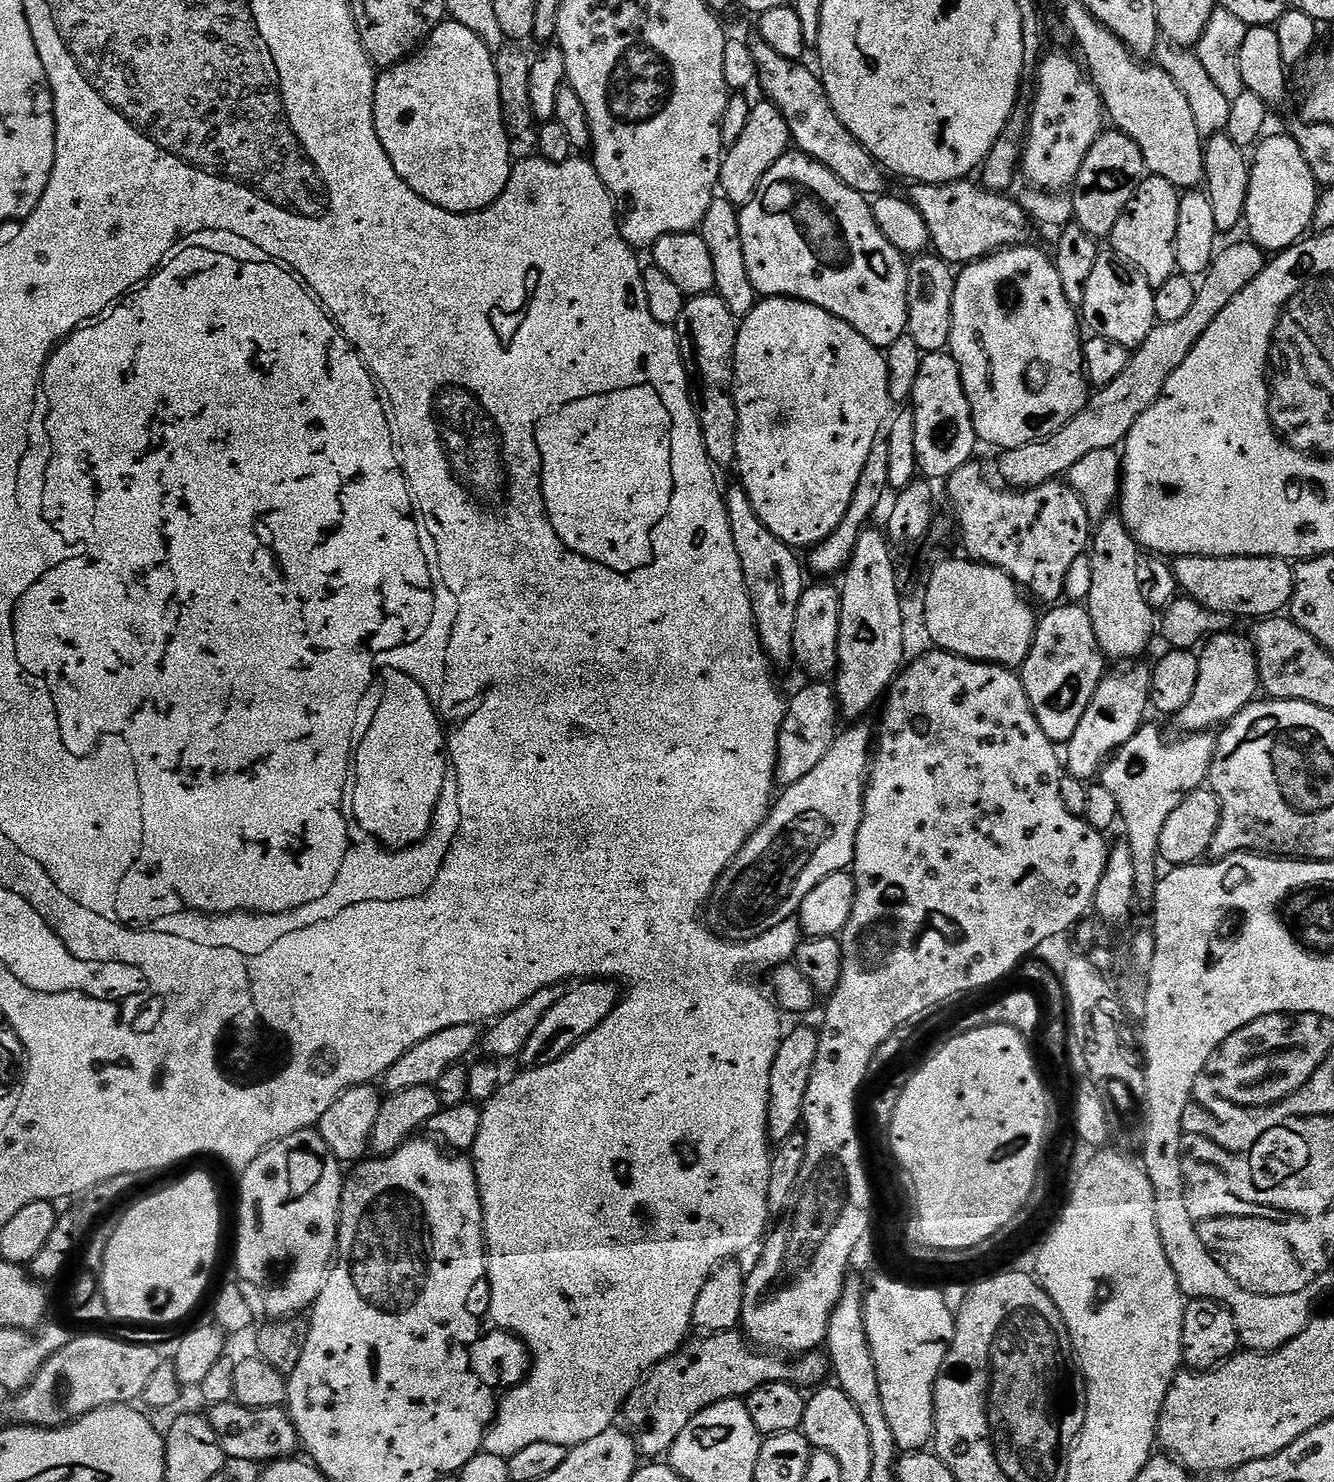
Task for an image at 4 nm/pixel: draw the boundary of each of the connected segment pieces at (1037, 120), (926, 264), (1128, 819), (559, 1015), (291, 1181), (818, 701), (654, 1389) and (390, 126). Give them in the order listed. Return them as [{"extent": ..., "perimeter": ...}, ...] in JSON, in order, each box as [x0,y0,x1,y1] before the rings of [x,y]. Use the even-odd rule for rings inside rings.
[{"extent":[1022,52,1106,193],"perimeter":[[[1050,52],[1041,59],[1034,77],[1036,97],[1030,103],[1022,176],[1031,187],[1059,193],[1075,182],[1090,146],[1094,146],[1105,127],[1106,113],[1083,63],[1075,55]]]},{"extent":[907,254,957,353],"perimeter":[[[921,254],[907,261],[908,331],[910,338],[920,347],[921,353],[942,352],[952,343],[952,303],[957,273],[953,265],[938,254]]]},{"extent":[1098,727,1216,901],"perimeter":[[[1140,727],[1134,738],[1122,745],[1104,765],[1098,777],[1099,783],[1110,790],[1117,803],[1119,819],[1122,824],[1124,822],[1122,836],[1134,858],[1136,895],[1141,901],[1151,901],[1156,895],[1156,864],[1160,855],[1158,838],[1162,838],[1162,826],[1184,795],[1207,781],[1216,749],[1216,736],[1211,731],[1176,735],[1180,736],[1163,736],[1156,728]]]},{"extent":[518,978,622,1070],"perimeter":[[[589,978],[573,983],[564,991],[562,998],[550,1006],[546,1018],[538,1022],[538,1030],[530,1034],[530,1042],[526,1042],[518,1057],[519,1063],[524,1063],[525,1069],[535,1070],[558,1062],[558,1058],[562,1058],[578,1042],[588,1037],[616,1009],[622,999],[622,992],[615,987],[619,988],[608,978]]]},{"extent":[236,1128,346,1319],"perimeter":[[[310,1128],[290,1134],[278,1143],[271,1144],[249,1168],[243,1169],[241,1176],[244,1177],[240,1180],[240,1225],[236,1228],[236,1272],[246,1283],[253,1284],[256,1288],[266,1288],[264,1304],[269,1317],[283,1319],[289,1314],[303,1313],[300,1312],[303,1308],[304,1311],[311,1309],[322,1286],[328,1280],[328,1273],[336,1255],[336,1235],[340,1233],[340,1195],[346,1179],[345,1173],[343,1171],[340,1173],[340,1171],[342,1171],[342,1165],[330,1150],[330,1146],[326,1146],[319,1131]]]},{"extent":[776,682,842,786],"perimeter":[[[808,682],[787,701],[782,730],[776,751],[776,778],[781,785],[787,786],[806,778],[822,758],[832,749],[838,735],[836,723],[842,717],[836,702],[836,690],[828,682]]]},{"extent":[622,1331,826,1458],"perimeter":[[[739,1331],[700,1334],[689,1339],[684,1347],[668,1356],[647,1376],[631,1394],[622,1409],[622,1420],[630,1433],[639,1455],[660,1458],[686,1430],[689,1422],[702,1410],[714,1406],[719,1400],[747,1398],[758,1386],[773,1384],[776,1380],[797,1386],[816,1386],[826,1376],[826,1360],[819,1351],[801,1355],[791,1364],[791,1359],[780,1354],[769,1354],[750,1346],[747,1336]],[[756,1351],[756,1352],[755,1352]],[[820,1380],[820,1381],[819,1381]],[[628,1423],[628,1424],[627,1424]]]},{"extent":[374,19,514,213],"perimeter":[[[445,19],[444,23],[437,26],[428,36],[428,39],[412,55],[404,60],[399,60],[397,64],[385,67],[377,75],[376,89],[374,90],[374,126],[378,138],[382,142],[382,150],[386,150],[390,162],[394,162],[394,170],[398,170],[402,182],[406,182],[406,186],[410,186],[410,190],[414,190],[422,198],[426,198],[426,202],[430,202],[442,210],[463,213],[482,210],[495,202],[506,190],[506,186],[510,182],[514,161],[510,150],[510,142],[508,141],[508,131],[502,118],[502,102],[498,94],[496,57],[486,46],[486,42],[482,42],[482,38],[478,38],[478,34],[474,34],[474,30],[469,30],[469,28],[462,26],[454,19]]]}]

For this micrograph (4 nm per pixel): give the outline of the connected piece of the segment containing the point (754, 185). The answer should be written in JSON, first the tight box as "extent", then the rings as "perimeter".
{"extent":[719,98,792,206],"perimeter":[[[767,98],[761,101],[761,104],[752,104],[750,118],[746,118],[746,127],[739,135],[738,142],[734,142],[734,146],[726,149],[724,161],[720,163],[719,191],[723,199],[737,206],[752,201],[766,170],[770,170],[770,166],[774,166],[774,162],[778,162],[778,158],[782,158],[792,144],[792,135],[786,126],[786,118],[782,118],[778,106],[774,106]]]}

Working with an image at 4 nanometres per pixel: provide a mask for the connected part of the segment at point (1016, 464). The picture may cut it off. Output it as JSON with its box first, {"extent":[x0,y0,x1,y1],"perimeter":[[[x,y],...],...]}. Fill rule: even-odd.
{"extent":[999,238,1265,490],"perimeter":[[[1244,238],[1241,244],[1228,244],[1225,248],[1223,245],[1199,281],[1194,306],[1190,306],[1190,311],[1179,322],[1157,323],[1150,330],[1146,342],[1142,342],[1129,355],[1126,370],[1122,370],[1114,382],[1093,391],[1084,409],[1074,414],[1074,418],[1070,418],[1070,422],[1053,436],[1045,436],[1042,440],[1005,451],[1001,455],[1004,457],[1000,460],[999,479],[1017,490],[1037,488],[1048,480],[1063,477],[1091,451],[1123,445],[1134,422],[1138,422],[1138,418],[1142,418],[1142,414],[1146,414],[1146,410],[1150,410],[1150,406],[1162,394],[1170,374],[1174,374],[1174,370],[1186,362],[1186,354],[1190,354],[1198,338],[1202,338],[1206,326],[1210,326],[1210,322],[1214,322],[1214,318],[1226,310],[1234,294],[1242,294],[1242,290],[1246,290],[1246,286],[1258,278],[1265,263],[1264,249],[1252,243],[1251,239]]]}

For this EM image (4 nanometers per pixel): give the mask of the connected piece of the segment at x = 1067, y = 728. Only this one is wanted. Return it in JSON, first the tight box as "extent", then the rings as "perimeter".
{"extent":[1018,602,1106,746],"perimeter":[[[1060,602],[1045,612],[1048,613],[1039,617],[1030,654],[1024,660],[1018,675],[1024,684],[1026,698],[1038,718],[1038,726],[1046,730],[1046,738],[1050,738],[1053,744],[1064,746],[1070,738],[1074,738],[1074,730],[1078,730],[1078,722],[1082,722],[1082,714],[1086,714],[1086,706],[1090,706],[1090,698],[1094,698],[1094,690],[1098,690],[1100,681],[1106,675],[1106,657],[1098,646],[1094,622],[1090,622],[1090,614],[1083,603]]]}

